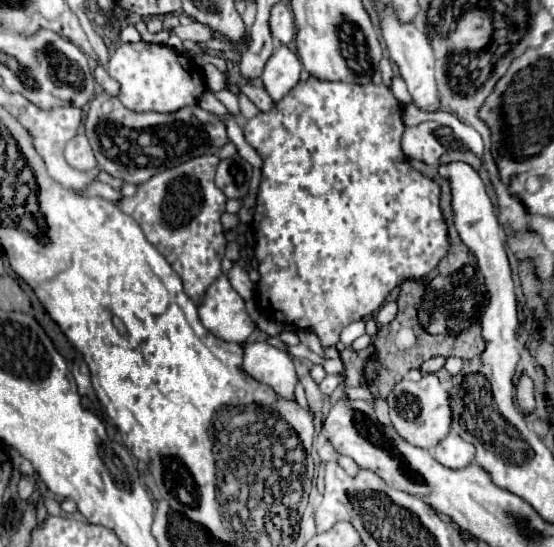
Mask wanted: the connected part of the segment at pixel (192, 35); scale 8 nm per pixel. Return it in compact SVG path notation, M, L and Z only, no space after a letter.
M192 21L192 23L186 23L186 25L176 25L176 27L172 27L172 33L178 35L180 39L190 39L190 41L214 37L214 31L208 25L198 23L198 21Z

